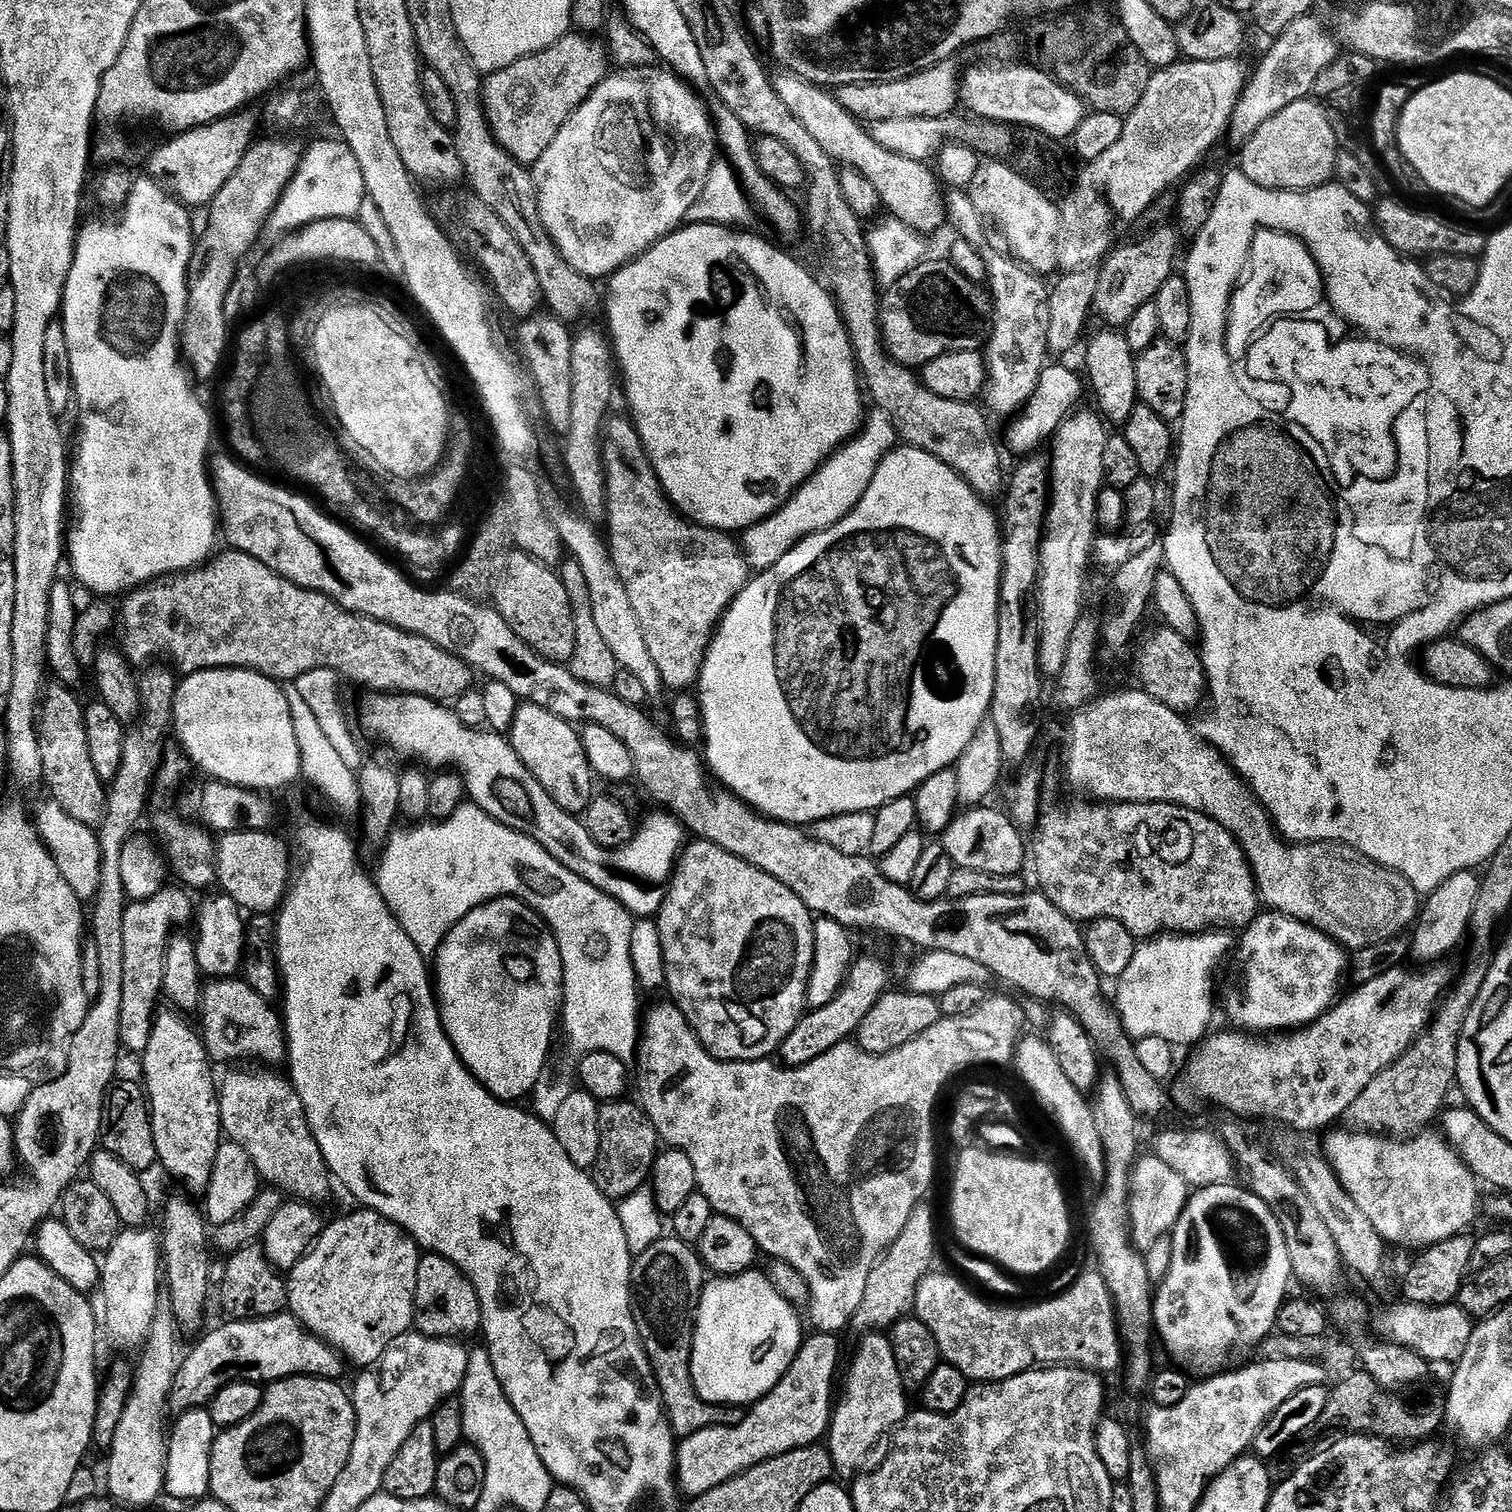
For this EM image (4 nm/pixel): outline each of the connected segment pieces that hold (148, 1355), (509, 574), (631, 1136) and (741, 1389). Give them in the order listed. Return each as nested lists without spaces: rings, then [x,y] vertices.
[[[161,1301],[158,1305],[155,1320],[151,1327],[151,1334],[147,1339],[140,1362],[136,1364],[133,1384],[130,1395],[125,1404],[125,1412],[118,1422],[116,1432],[110,1441],[108,1452],[108,1492],[117,1505],[125,1504],[128,1508],[148,1508],[156,1499],[165,1495],[164,1471],[167,1470],[167,1452],[169,1437],[166,1433],[170,1428],[170,1403],[173,1390],[173,1382],[179,1368],[180,1356],[176,1354],[176,1332],[178,1325],[169,1301]]]
[[[519,550],[513,551],[507,560],[508,565],[503,565],[502,575],[494,588],[496,611],[506,618],[506,626],[510,626],[526,646],[550,662],[567,665],[574,654],[576,634],[570,598],[566,598],[566,586],[562,586],[559,571]]]
[[[628,1098],[601,1103],[598,1126],[598,1162],[590,1170],[590,1175],[607,1200],[621,1202],[649,1183],[662,1141],[643,1107],[636,1102],[631,1104]]]
[[[753,1270],[744,1272],[740,1276],[709,1279],[704,1285],[704,1292],[700,1295],[700,1306],[696,1309],[694,1321],[696,1333],[690,1336],[690,1357],[692,1356],[690,1379],[694,1382],[697,1394],[708,1404],[721,1406],[751,1406],[756,1401],[761,1400],[766,1394],[770,1394],[770,1390],[774,1390],[774,1386],[778,1386],[778,1382],[784,1377],[786,1370],[790,1370],[794,1358],[800,1352],[800,1345],[806,1339],[806,1331],[804,1332],[804,1328],[800,1325],[800,1320],[796,1316],[799,1316],[797,1309],[793,1308],[789,1300],[782,1298],[782,1294],[778,1294],[778,1290],[774,1290],[774,1286],[769,1282],[767,1275],[763,1271]]]

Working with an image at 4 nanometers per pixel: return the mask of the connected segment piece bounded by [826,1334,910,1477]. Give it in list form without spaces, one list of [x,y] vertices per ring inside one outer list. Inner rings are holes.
[[[868,1334],[861,1340],[864,1341],[861,1342],[860,1349],[848,1368],[844,1397],[841,1400],[839,1397],[835,1405],[832,1426],[826,1437],[826,1447],[832,1453],[832,1466],[837,1477],[855,1477],[861,1471],[859,1468],[863,1466],[864,1459],[875,1450],[876,1443],[887,1432],[895,1433],[910,1412],[891,1339],[884,1334]]]

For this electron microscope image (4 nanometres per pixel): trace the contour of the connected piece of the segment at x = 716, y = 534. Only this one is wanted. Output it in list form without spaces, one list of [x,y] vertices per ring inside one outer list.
[[[613,415],[604,425],[602,447],[604,449],[604,477],[608,483],[608,506],[606,509],[606,543],[611,549],[613,566],[630,594],[631,605],[638,614],[645,635],[646,647],[658,666],[663,683],[670,689],[688,690],[697,683],[708,647],[712,644],[720,621],[728,607],[736,600],[750,579],[748,560],[743,547],[736,544],[731,535],[723,530],[706,528],[683,516],[672,507],[656,471],[648,461],[648,453],[636,432],[631,419]]]

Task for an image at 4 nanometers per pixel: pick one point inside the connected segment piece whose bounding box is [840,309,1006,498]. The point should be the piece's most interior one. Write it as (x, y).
(957, 434)

